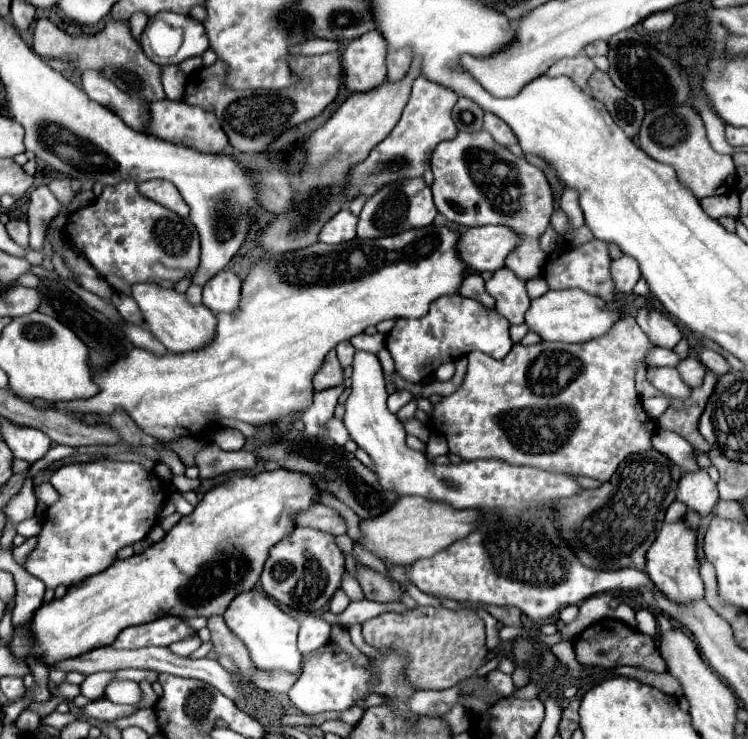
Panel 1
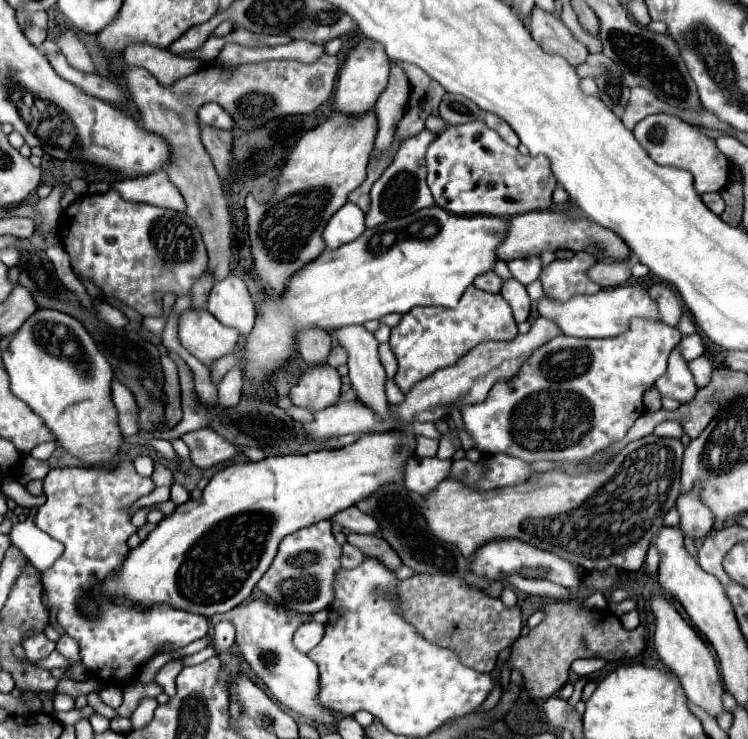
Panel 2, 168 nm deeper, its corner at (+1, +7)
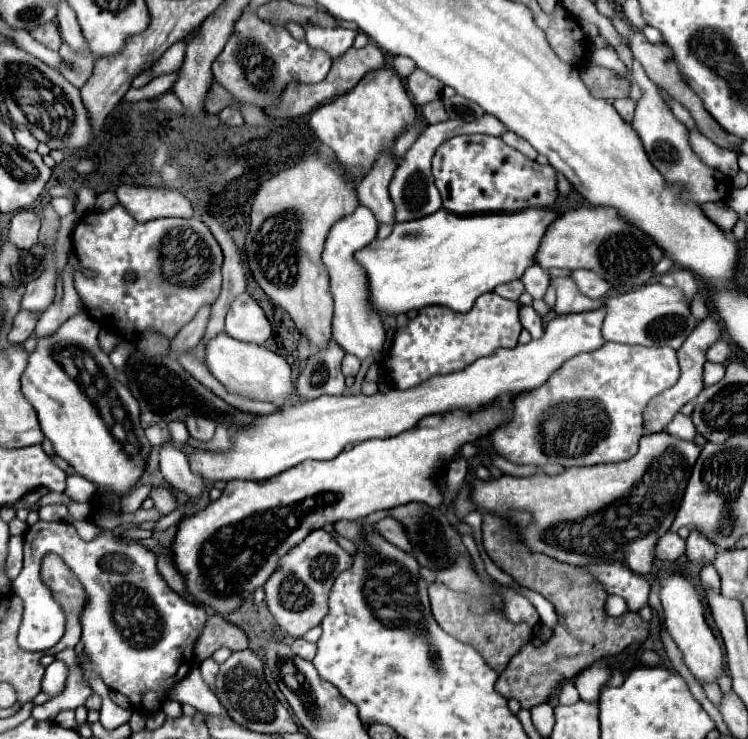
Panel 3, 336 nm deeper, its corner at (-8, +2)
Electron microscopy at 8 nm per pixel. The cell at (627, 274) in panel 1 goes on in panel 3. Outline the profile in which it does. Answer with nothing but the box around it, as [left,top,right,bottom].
[572,269,610,299]

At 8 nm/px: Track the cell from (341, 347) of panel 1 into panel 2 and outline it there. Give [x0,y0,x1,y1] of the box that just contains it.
[327,346,347,368]

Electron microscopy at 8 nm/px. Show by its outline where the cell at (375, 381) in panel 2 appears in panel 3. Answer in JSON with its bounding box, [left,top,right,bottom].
[322,205,384,363]

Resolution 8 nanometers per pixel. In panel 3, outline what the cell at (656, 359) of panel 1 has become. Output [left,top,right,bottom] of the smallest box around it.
[706,337,730,363]

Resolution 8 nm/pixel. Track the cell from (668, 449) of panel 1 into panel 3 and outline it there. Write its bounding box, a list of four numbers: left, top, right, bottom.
[666,413,696,441]

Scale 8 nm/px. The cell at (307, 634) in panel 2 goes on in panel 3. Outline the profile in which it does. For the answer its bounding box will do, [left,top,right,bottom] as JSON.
[292,639,316,661]

